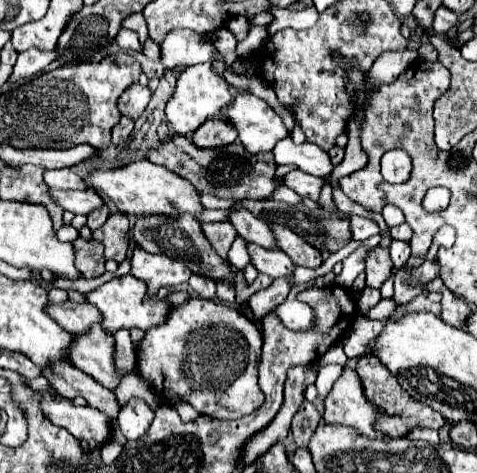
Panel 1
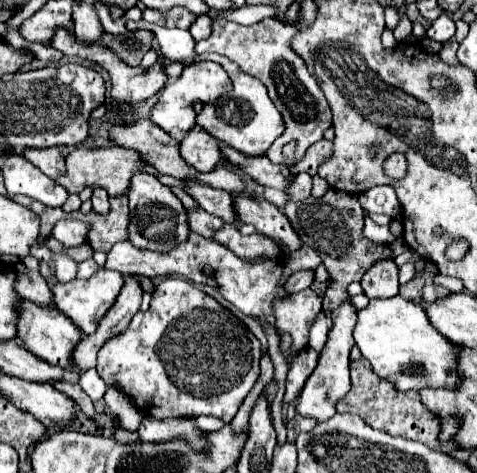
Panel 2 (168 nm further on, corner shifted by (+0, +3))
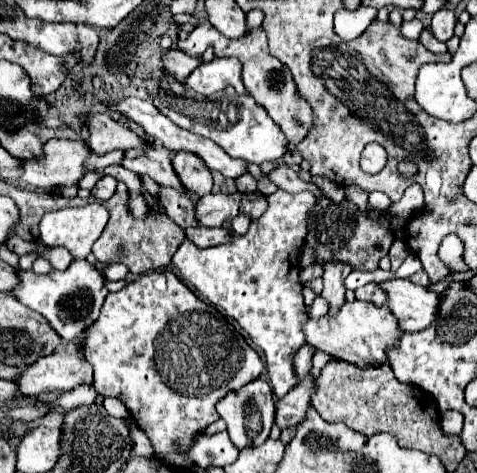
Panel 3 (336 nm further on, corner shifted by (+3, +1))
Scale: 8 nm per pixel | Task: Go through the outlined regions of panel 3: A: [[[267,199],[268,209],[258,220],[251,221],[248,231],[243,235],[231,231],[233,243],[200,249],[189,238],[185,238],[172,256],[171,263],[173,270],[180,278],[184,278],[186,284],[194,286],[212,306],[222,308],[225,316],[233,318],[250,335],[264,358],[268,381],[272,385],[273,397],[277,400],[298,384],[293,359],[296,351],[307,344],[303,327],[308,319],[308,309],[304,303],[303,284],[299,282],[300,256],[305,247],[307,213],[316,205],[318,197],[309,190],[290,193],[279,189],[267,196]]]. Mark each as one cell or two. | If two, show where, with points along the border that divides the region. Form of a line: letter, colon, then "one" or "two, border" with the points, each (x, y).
A: one

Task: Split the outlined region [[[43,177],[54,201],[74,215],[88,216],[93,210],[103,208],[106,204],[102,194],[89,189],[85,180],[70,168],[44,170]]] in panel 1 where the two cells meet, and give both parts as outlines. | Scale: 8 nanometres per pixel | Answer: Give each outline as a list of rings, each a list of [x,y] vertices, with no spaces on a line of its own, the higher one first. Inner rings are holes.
[[[70,168],[44,170],[44,181],[52,189],[86,190],[88,185],[85,180],[76,175]]]
[[[49,188],[49,193],[62,209],[71,211],[74,215],[88,216],[93,210],[103,208],[106,204],[100,192],[89,188],[69,191]]]

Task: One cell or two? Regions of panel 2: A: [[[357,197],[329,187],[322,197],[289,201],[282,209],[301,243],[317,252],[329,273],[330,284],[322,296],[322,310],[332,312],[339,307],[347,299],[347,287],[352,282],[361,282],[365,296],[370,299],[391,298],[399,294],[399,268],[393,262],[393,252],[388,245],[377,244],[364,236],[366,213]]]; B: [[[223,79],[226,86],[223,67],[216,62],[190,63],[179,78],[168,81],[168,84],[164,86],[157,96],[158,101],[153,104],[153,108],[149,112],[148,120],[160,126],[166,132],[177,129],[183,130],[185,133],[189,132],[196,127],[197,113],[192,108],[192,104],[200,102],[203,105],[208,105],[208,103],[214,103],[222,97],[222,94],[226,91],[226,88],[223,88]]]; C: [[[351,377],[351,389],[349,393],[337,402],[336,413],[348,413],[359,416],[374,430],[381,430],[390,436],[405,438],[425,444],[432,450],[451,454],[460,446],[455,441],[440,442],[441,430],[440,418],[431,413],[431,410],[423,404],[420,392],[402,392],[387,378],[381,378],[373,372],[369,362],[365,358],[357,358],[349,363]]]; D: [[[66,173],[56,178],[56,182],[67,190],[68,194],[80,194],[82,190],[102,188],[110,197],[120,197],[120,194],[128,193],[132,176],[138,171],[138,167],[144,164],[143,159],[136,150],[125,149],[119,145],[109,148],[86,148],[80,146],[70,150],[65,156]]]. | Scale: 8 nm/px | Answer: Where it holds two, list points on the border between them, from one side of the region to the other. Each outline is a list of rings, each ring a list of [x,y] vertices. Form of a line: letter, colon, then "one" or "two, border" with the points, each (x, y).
A: two, border (392, 259), (380, 259), (377, 261), (363, 275), (360, 281)
B: one
C: one
D: one

